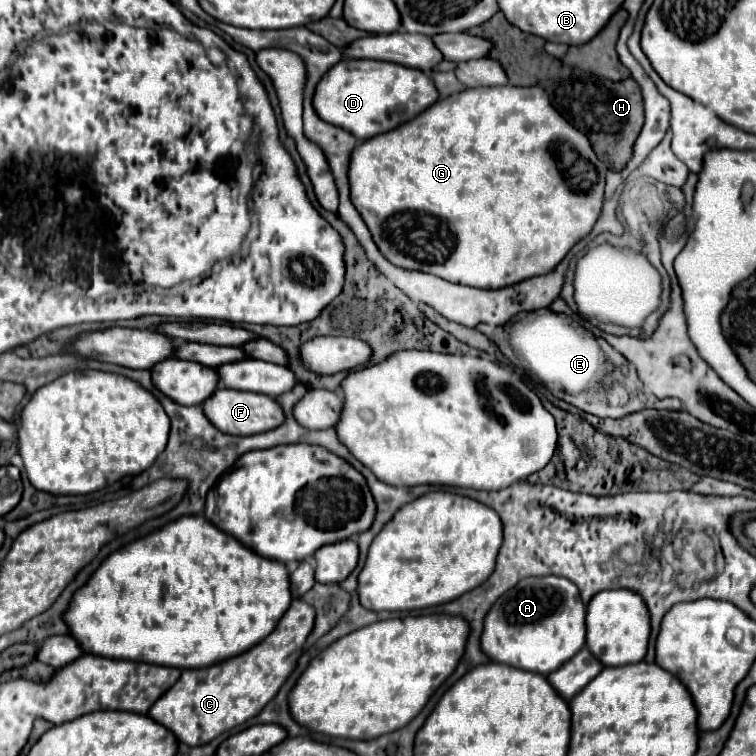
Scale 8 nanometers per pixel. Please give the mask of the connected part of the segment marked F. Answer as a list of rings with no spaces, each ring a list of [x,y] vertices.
[[[218,388],[204,404],[204,414],[208,420],[222,432],[234,434],[234,436],[252,436],[260,432],[274,430],[284,422],[284,410],[282,406],[264,394],[254,394],[254,392],[240,392],[240,390],[228,390],[228,388]]]

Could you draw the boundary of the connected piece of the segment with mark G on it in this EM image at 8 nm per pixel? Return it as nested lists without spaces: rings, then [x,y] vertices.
[[[504,84],[494,88],[466,88],[458,94],[438,100],[434,106],[430,106],[410,122],[398,126],[396,130],[360,142],[352,152],[348,178],[354,206],[370,228],[374,242],[392,264],[406,270],[428,272],[448,282],[494,290],[512,286],[512,282],[522,282],[524,278],[532,278],[536,274],[548,274],[548,270],[554,270],[576,242],[590,234],[592,226],[600,218],[604,202],[606,166],[598,160],[590,140],[582,132],[578,132],[556,108],[550,106],[550,98],[542,86],[522,88]]]

